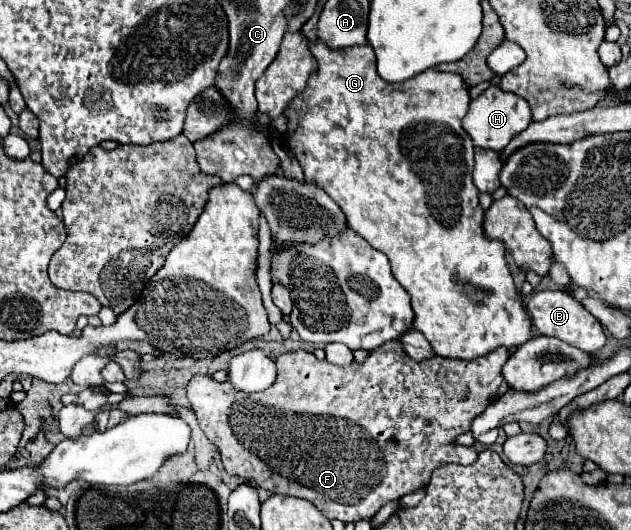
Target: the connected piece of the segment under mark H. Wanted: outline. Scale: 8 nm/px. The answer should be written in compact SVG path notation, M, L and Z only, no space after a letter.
M491 85L477 99L473 99L469 103L469 111L463 119L463 127L469 133L469 137L473 139L473 143L481 149L493 149L497 153L501 153L509 145L513 135L519 135L521 131L525 131L525 127L529 123L531 123L529 103L525 103L525 99L513 95L511 91L503 91L499 85Z

